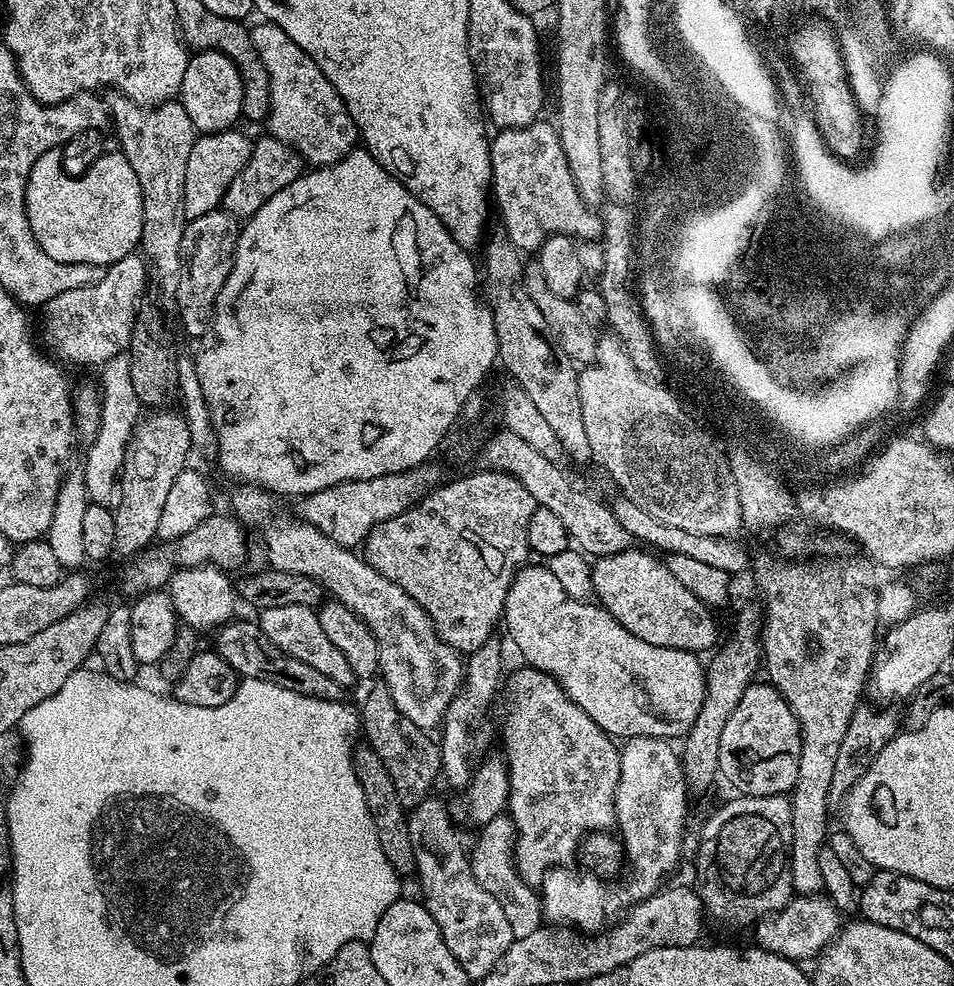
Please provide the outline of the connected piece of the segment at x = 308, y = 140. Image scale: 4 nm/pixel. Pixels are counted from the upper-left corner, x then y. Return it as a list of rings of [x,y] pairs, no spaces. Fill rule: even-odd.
[[[259,22],[252,24],[250,31],[254,38],[254,50],[258,50],[258,58],[262,58],[262,66],[266,66],[266,74],[270,74],[270,106],[272,111],[269,112],[266,121],[267,131],[282,142],[291,146],[297,154],[301,156],[309,165],[323,166],[325,164],[336,164],[349,152],[353,151],[358,144],[358,133],[354,118],[346,110],[338,90],[330,86],[326,74],[318,70],[314,58],[286,34],[277,24]]]

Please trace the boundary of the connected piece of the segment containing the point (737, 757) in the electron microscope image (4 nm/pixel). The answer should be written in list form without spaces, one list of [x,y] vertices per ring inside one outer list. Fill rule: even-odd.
[[[754,682],[746,690],[746,694],[742,694],[742,702],[738,702],[738,706],[734,706],[734,714],[730,714],[730,718],[726,718],[726,726],[722,729],[722,746],[718,746],[718,762],[720,763],[719,775],[724,776],[737,788],[736,792],[747,796],[778,796],[781,794],[791,793],[794,782],[798,782],[798,760],[802,754],[802,738],[800,737],[800,723],[798,718],[794,716],[794,710],[790,710],[790,706],[786,702],[786,698],[782,698],[782,694],[776,689],[771,682]]]

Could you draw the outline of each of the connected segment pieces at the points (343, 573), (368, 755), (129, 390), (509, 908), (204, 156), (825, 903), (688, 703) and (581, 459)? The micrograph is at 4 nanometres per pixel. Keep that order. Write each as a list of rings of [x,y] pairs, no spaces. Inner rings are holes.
[[[239,485],[236,488],[232,496],[233,513],[247,527],[260,528],[264,548],[268,551],[267,563],[271,567],[286,570],[290,574],[306,574],[314,578],[324,587],[325,593],[328,593],[331,599],[340,600],[347,608],[354,610],[354,614],[358,614],[358,618],[362,618],[362,622],[370,626],[378,642],[379,675],[384,685],[388,687],[389,694],[392,695],[394,706],[416,726],[425,730],[439,729],[444,723],[444,715],[450,702],[456,697],[460,685],[464,682],[466,664],[461,653],[440,637],[424,607],[414,602],[414,598],[410,598],[410,594],[406,594],[402,586],[390,582],[390,578],[382,578],[382,574],[378,574],[378,570],[374,570],[374,566],[370,566],[359,551],[343,548],[341,544],[326,538],[326,534],[322,534],[293,513],[292,517],[290,513],[283,512],[280,509],[281,501],[267,488],[259,485]]]
[[[369,746],[357,747],[352,754],[356,777],[362,786],[362,794],[366,798],[366,806],[370,810],[370,818],[374,822],[374,830],[378,830],[378,842],[382,845],[382,854],[386,854],[386,862],[394,866],[401,877],[411,877],[416,870],[414,858],[414,842],[410,842],[410,826],[408,825],[409,809],[404,808],[398,798],[397,787],[390,778],[390,773],[382,764],[382,759]]]
[[[124,353],[108,359],[101,367],[100,422],[92,441],[82,475],[86,482],[89,501],[96,504],[109,505],[116,494],[121,469],[124,468],[125,454],[136,425],[139,424],[144,407],[135,393],[130,369],[131,355]]]
[[[500,813],[484,824],[474,848],[470,850],[469,860],[471,870],[478,884],[501,906],[506,920],[510,923],[513,939],[526,938],[543,925],[539,893],[533,885],[526,883],[518,874],[515,864],[516,827],[512,817],[507,813]]]
[[[236,131],[197,135],[190,150],[190,158],[186,162],[186,186],[182,194],[185,221],[202,218],[202,214],[217,211],[223,205],[230,182],[234,182],[234,177],[242,171],[242,166],[246,166],[252,153],[253,141],[247,140],[242,133]]]
[[[823,894],[814,896],[793,895],[783,909],[766,915],[754,925],[755,943],[767,952],[797,962],[815,961],[831,940],[836,939],[842,927],[842,916],[835,904]],[[841,919],[841,920],[840,920]]]
[[[529,563],[516,573],[510,594],[506,594],[502,624],[508,627],[509,638],[524,655],[523,663],[553,676],[568,697],[582,706],[607,736],[653,736],[672,742],[675,736],[683,738],[688,735],[690,726],[694,726],[694,718],[698,718],[698,712],[702,710],[706,668],[697,653],[654,646],[635,637],[599,603],[576,600],[566,594],[543,563]]]
[[[496,230],[491,236],[492,233],[483,249],[482,292],[494,318],[499,363],[504,363],[505,370],[513,376],[511,379],[524,388],[535,408],[546,418],[564,448],[565,457],[576,464],[589,463],[592,451],[582,418],[582,398],[578,394],[578,365],[562,350],[554,334],[550,334],[550,326],[546,326],[538,306],[534,306],[534,298],[530,298],[520,249],[515,248],[503,230]]]

